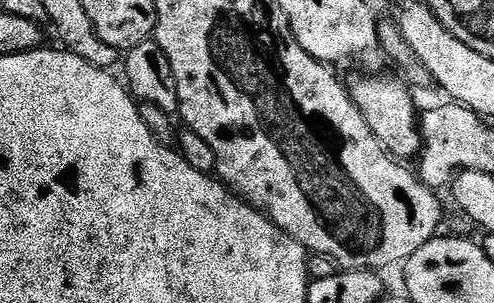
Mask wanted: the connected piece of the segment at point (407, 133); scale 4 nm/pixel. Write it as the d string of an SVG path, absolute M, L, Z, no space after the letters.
M360 74L353 84L350 84L352 100L358 106L362 118L366 118L370 130L387 149L388 155L400 162L408 162L415 157L422 147L418 111L408 88L400 80L391 80L385 74Z

